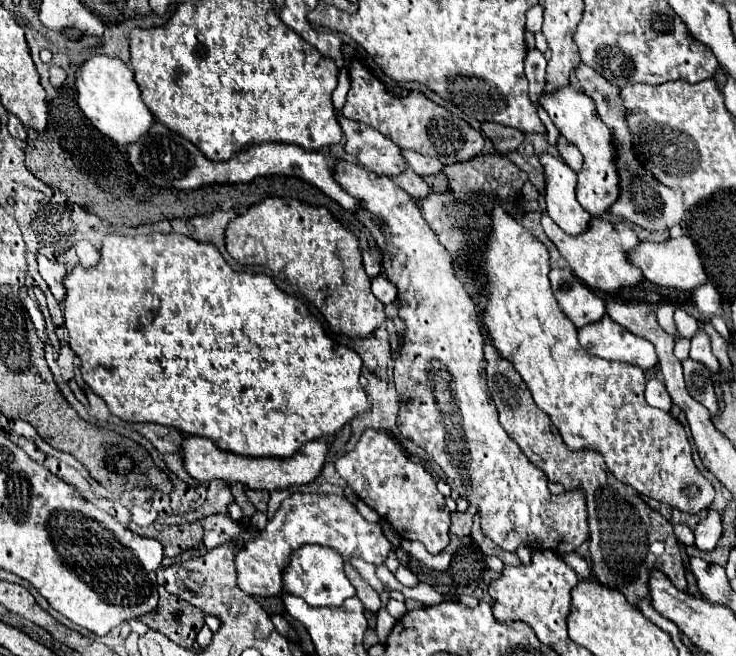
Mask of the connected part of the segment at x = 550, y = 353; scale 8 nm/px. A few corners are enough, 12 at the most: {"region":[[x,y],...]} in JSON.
{"region":[[496,205],[454,265],[570,449],[686,513],[714,501],[644,371],[580,347],[548,251]]}

